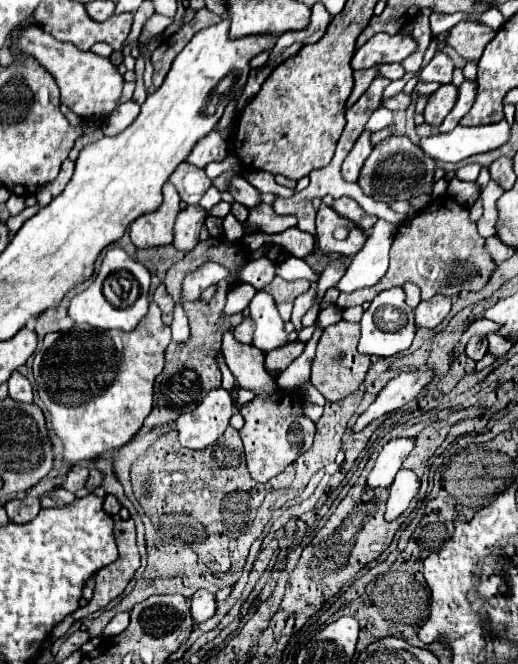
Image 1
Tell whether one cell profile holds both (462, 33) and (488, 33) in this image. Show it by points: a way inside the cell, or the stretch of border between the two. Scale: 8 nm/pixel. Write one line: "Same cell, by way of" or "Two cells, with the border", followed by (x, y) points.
Same cell, by way of (474, 43)

